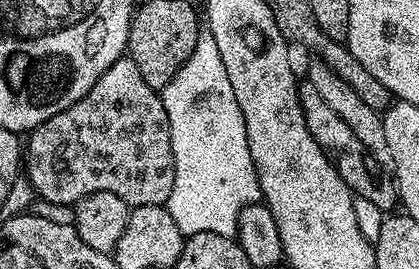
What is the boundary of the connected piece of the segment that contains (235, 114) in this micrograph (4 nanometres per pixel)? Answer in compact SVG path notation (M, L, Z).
M201 34L190 58L174 74L174 78L162 90L166 106L166 118L170 122L170 142L174 154L174 190L170 190L167 210L170 218L178 222L178 230L184 237L194 234L222 234L235 237L238 214L247 206L261 199L260 183L256 167L250 158L250 146L246 138L246 122L242 110L238 110L238 98L230 87L226 66L222 66L222 54L214 46L214 38Z

